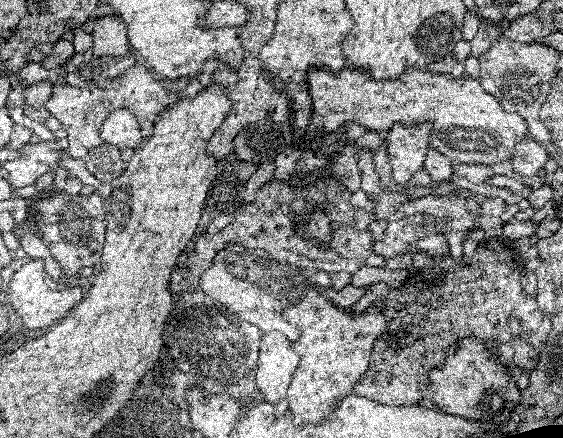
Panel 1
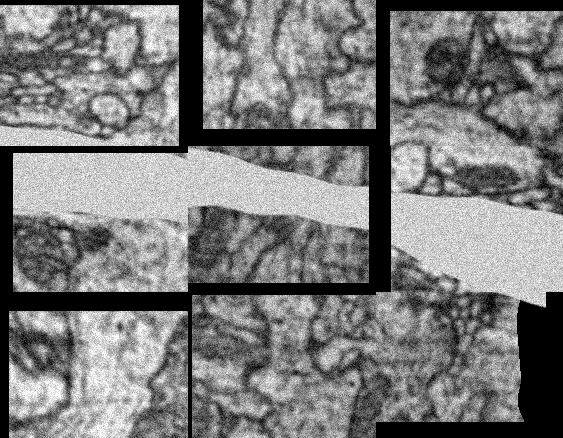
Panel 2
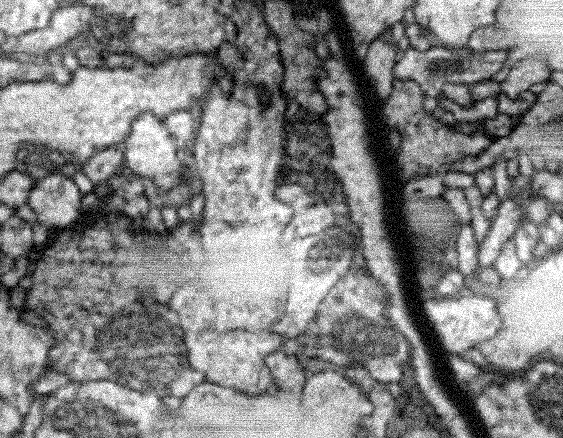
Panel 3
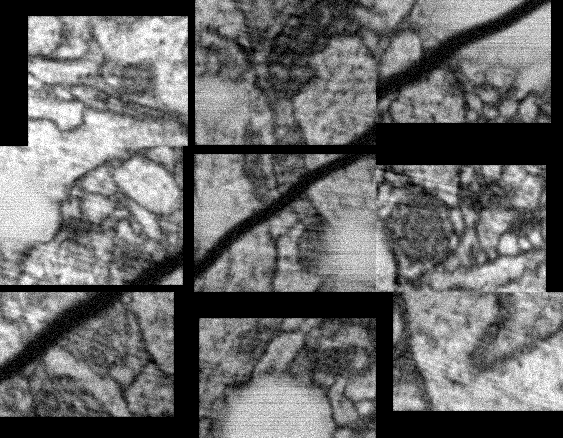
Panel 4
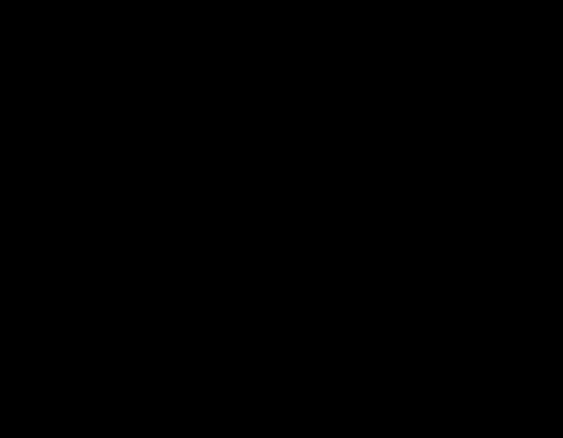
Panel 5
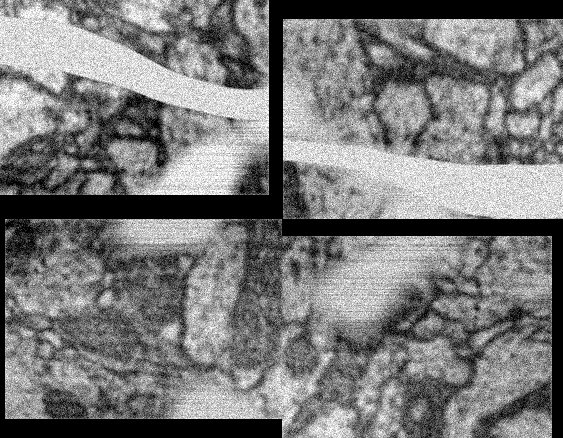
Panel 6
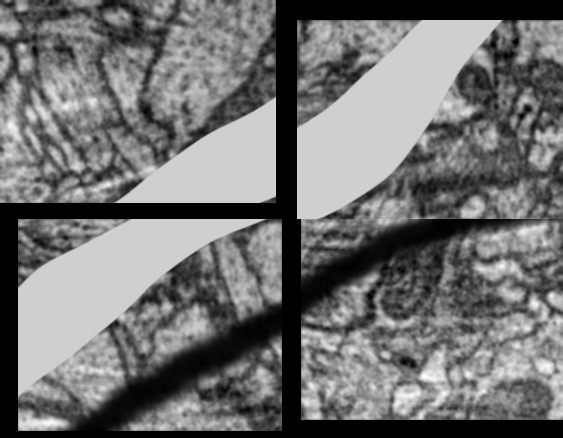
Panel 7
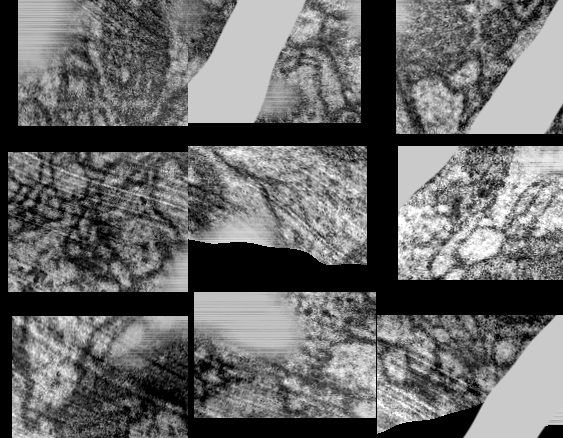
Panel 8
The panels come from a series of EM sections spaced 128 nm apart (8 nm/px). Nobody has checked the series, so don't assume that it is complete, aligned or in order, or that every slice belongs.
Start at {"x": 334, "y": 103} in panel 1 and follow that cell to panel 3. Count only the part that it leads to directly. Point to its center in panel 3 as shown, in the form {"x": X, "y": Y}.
{"x": 39, "y": 126}

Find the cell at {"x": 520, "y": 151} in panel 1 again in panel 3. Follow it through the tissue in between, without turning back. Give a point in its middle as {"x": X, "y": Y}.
{"x": 15, "y": 189}

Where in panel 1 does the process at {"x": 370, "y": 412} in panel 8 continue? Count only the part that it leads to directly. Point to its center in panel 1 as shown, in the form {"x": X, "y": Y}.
{"x": 358, "y": 427}

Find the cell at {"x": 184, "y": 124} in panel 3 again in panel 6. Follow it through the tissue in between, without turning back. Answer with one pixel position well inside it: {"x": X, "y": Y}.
{"x": 126, "y": 127}

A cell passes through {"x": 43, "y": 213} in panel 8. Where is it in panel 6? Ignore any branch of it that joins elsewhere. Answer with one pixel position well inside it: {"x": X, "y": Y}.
{"x": 522, "y": 127}

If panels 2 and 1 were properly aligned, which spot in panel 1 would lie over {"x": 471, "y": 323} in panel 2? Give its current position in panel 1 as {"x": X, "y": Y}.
{"x": 539, "y": 237}

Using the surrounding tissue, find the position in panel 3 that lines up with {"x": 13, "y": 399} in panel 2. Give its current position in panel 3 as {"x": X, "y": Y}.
{"x": 474, "y": 329}

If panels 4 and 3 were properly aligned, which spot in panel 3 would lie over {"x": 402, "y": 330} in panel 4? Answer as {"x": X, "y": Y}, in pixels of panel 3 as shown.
{"x": 417, "y": 366}

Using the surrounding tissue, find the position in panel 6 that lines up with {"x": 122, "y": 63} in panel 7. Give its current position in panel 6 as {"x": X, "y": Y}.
{"x": 408, "y": 119}

